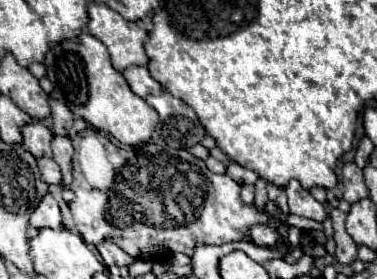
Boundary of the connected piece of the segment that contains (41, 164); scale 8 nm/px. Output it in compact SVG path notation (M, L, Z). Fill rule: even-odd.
M40 158L38 160L38 168L40 168L40 174L42 178L48 182L48 184L60 184L60 166L50 160L50 158Z

